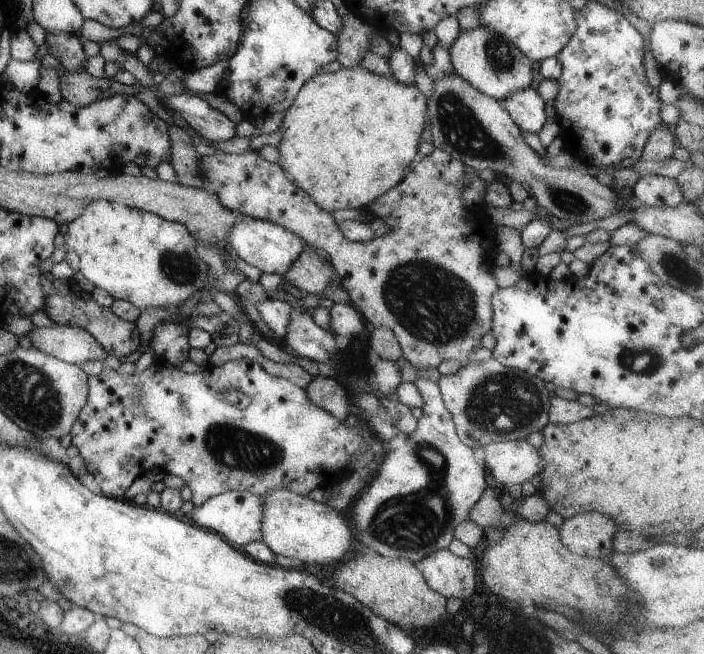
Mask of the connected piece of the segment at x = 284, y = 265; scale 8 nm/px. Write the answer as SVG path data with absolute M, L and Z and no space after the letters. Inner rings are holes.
M240 214L235 225L231 227L228 242L231 253L237 254L244 262L258 267L262 272L280 274L281 277L292 268L305 247L303 240L296 233L274 223Z

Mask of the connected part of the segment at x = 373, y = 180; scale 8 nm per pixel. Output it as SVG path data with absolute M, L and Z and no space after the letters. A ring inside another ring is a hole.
M360 65L340 67L335 72L312 77L285 112L280 126L284 127L284 134L277 147L280 166L294 184L328 212L348 208L362 211L375 198L396 186L404 178L410 163L419 156L420 135L429 122L427 98L414 83L401 83L393 76L379 75Z

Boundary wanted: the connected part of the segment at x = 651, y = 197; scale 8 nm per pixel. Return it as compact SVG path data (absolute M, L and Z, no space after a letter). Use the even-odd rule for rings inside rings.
M660 175L640 177L633 186L633 194L646 207L675 207L684 200L678 181Z

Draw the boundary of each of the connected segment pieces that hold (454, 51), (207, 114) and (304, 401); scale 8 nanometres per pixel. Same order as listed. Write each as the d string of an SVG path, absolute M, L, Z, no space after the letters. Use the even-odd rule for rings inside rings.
M479 25L469 31L460 31L449 48L454 72L476 90L503 102L510 93L530 87L532 61L512 41L499 36L488 26Z
M167 95L168 106L188 122L188 126L209 142L224 142L236 136L236 126L230 118L198 96Z
M252 359L228 361L221 367L207 365L207 370L194 374L185 373L176 367L164 364L159 365L158 362L148 366L146 370L139 373L136 372L133 375L123 375L114 369L104 366L104 370L98 376L89 376L87 383L89 391L86 404L82 407L74 426L72 426L72 430L69 432L71 434L71 444L78 447L82 458L85 460L84 466L94 476L98 486L100 486L100 492L115 499L125 498L124 494L132 486L132 482L155 468L160 468L160 470L164 470L166 473L175 474L183 478L186 485L192 489L192 502L196 507L204 504L209 498L226 491L250 491L257 495L262 495L264 491L286 488L294 491L296 494L307 497L314 488L327 487L334 482L341 475L342 470L350 464L350 460L356 460L364 452L364 446L366 444L370 445L371 441L371 437L360 422L353 426L348 426L348 424L336 418L325 408L312 403L305 389L296 386L289 380L270 376L259 361ZM230 389L239 390L251 398L251 402L248 403L246 408L240 409L232 406L223 399L223 396Z

